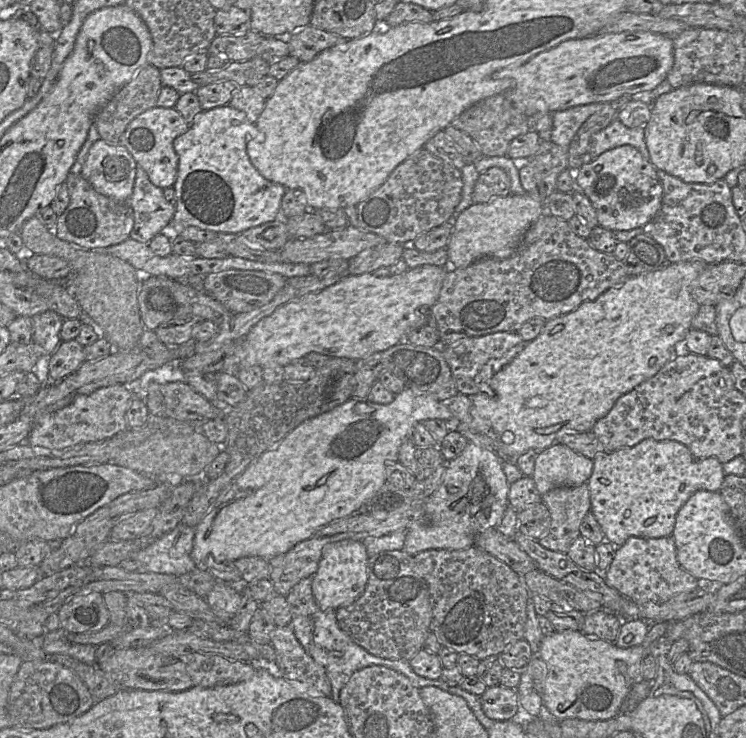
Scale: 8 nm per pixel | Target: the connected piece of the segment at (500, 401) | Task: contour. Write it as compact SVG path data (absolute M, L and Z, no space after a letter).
M699 260L666 263L657 270L637 276L629 276L621 285L609 288L595 300L583 302L571 312L546 321L540 334L534 340L528 342L510 363L505 365L491 378L488 389L469 396L477 415L490 425L488 430L490 447L492 447L498 457L503 461L514 460L515 462L519 455L528 450L544 450L554 444L561 444L559 441L565 434L591 431L594 424L607 415L620 396L654 376L674 356L690 353L684 347L684 339L687 332L692 329L691 321L698 313L700 307L691 295L690 286L707 265L710 264Z

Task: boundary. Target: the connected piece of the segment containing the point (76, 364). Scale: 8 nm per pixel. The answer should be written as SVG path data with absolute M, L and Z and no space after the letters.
M77 340L62 341L52 353L48 365L50 381L54 383L64 379L76 371L84 361L84 346Z

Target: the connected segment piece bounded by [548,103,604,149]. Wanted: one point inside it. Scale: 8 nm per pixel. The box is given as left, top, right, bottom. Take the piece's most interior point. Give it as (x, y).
(566, 123)

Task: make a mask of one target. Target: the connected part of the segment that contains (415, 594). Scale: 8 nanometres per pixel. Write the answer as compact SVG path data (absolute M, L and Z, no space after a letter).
M389 550L369 558L365 591L349 606L337 609L336 619L356 644L375 656L409 661L424 649L430 633L431 603L428 583L419 574L414 555Z

